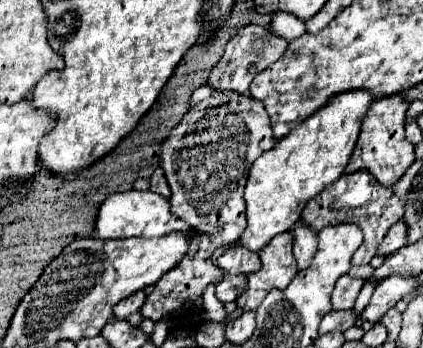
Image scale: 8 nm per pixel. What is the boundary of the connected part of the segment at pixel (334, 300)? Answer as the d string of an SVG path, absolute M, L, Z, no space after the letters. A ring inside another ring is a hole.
M339 277L339 281L335 283L335 289L331 293L331 305L333 309L351 309L359 289L363 287L365 279L353 279L353 277Z

